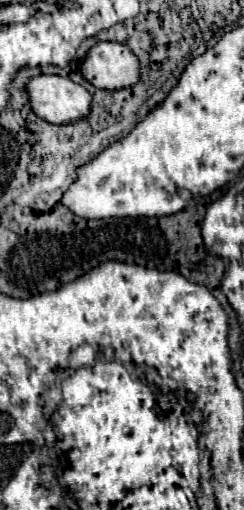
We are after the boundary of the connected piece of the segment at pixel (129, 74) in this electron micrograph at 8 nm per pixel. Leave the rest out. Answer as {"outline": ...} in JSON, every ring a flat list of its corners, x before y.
{"outline":[[98,42,86,52,80,72,96,88,128,88,138,82,138,58,124,44]]}

